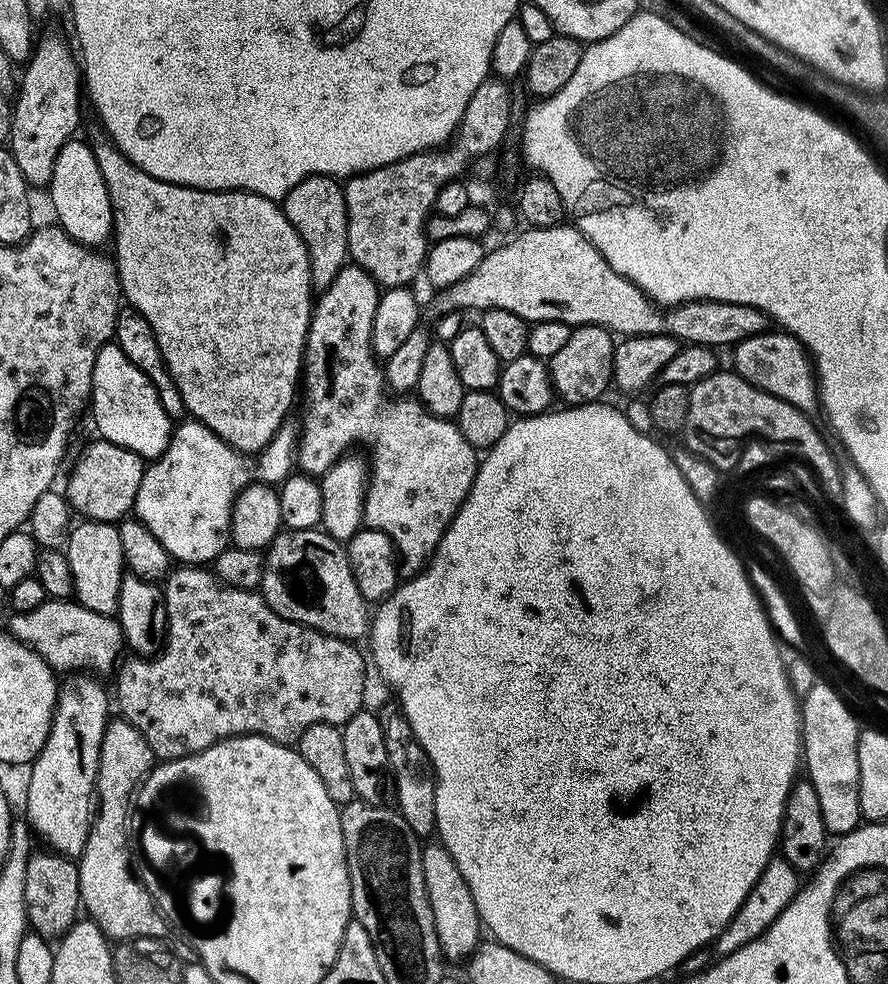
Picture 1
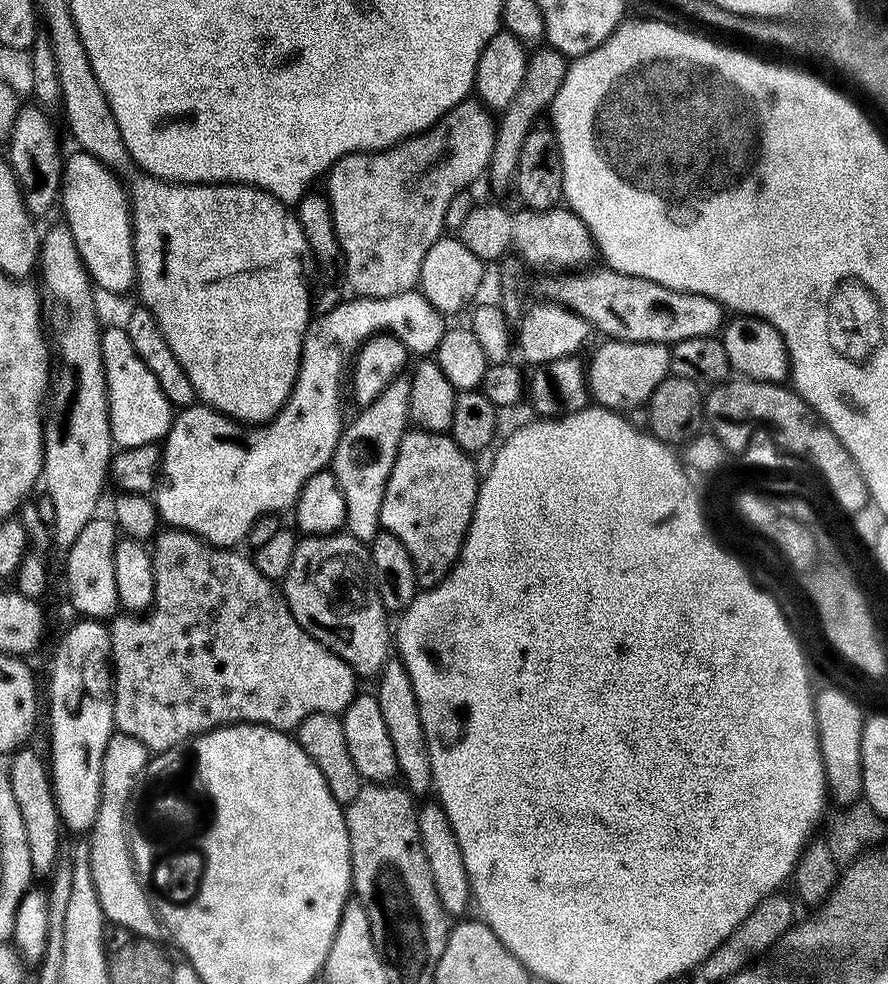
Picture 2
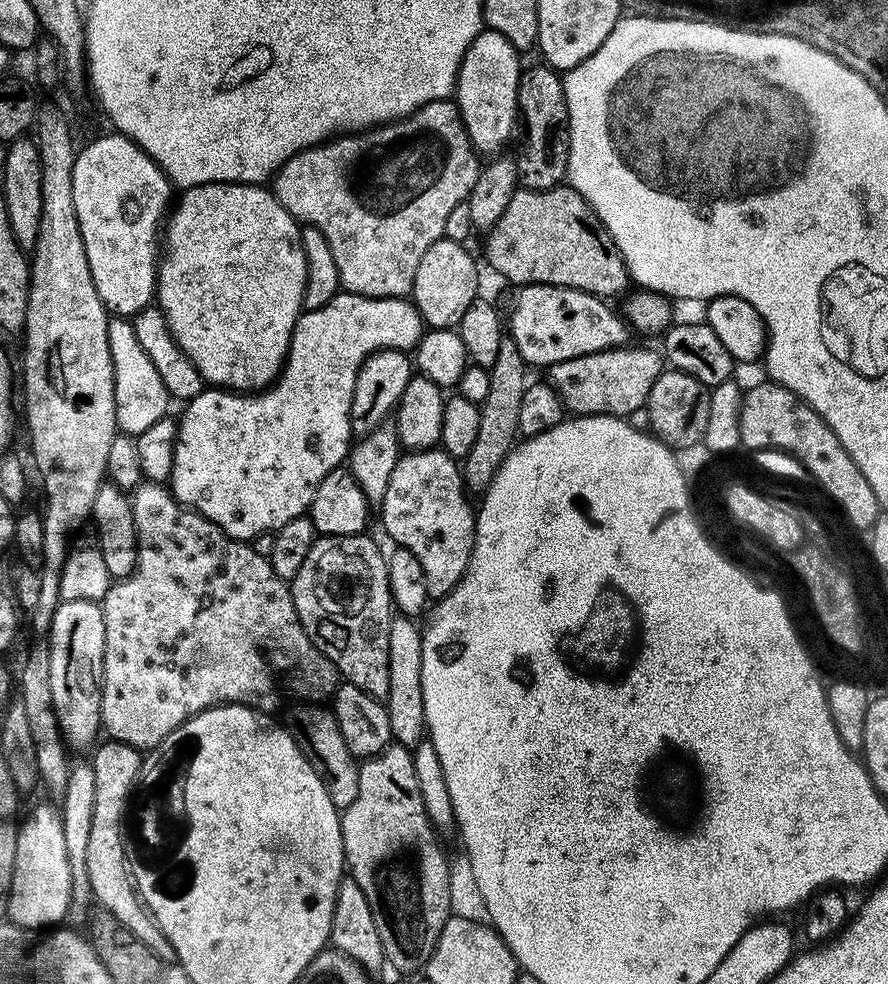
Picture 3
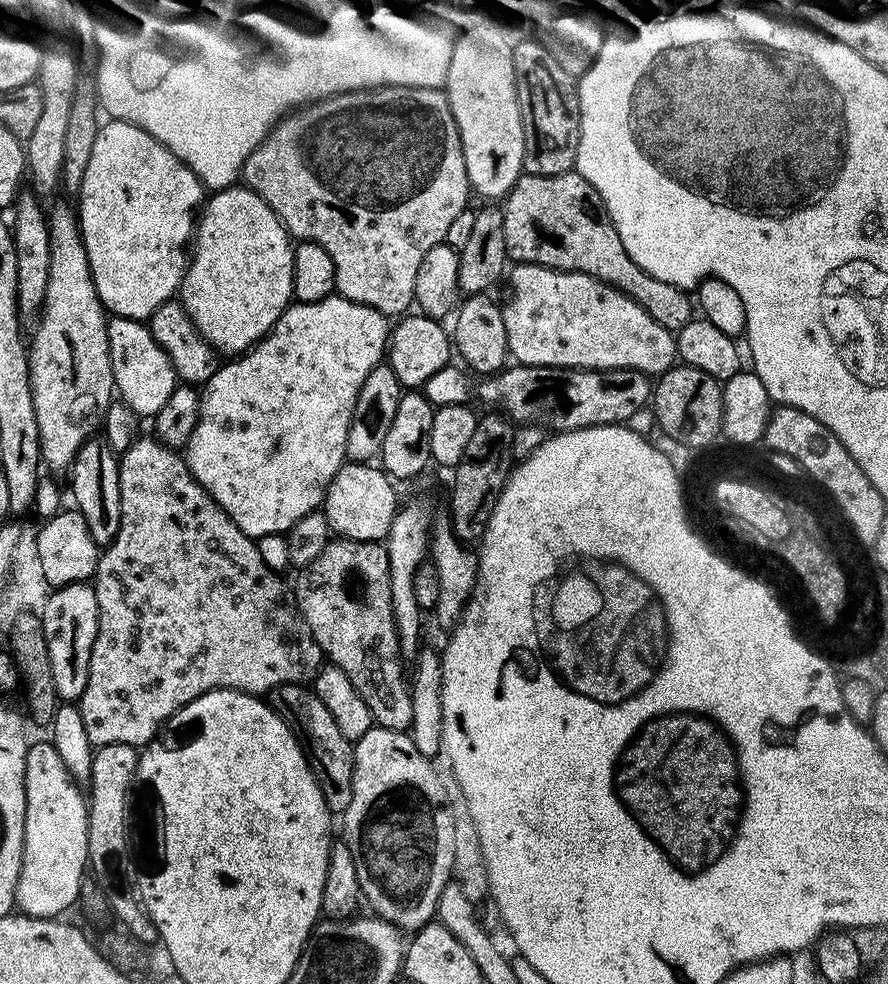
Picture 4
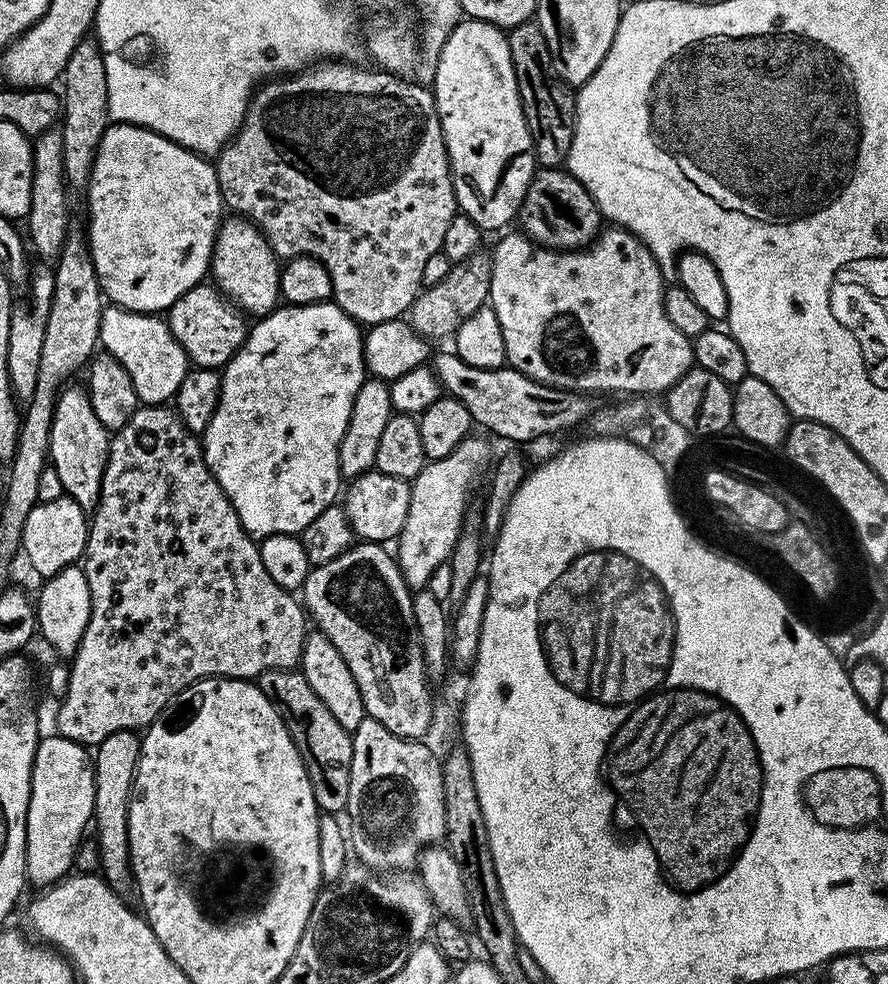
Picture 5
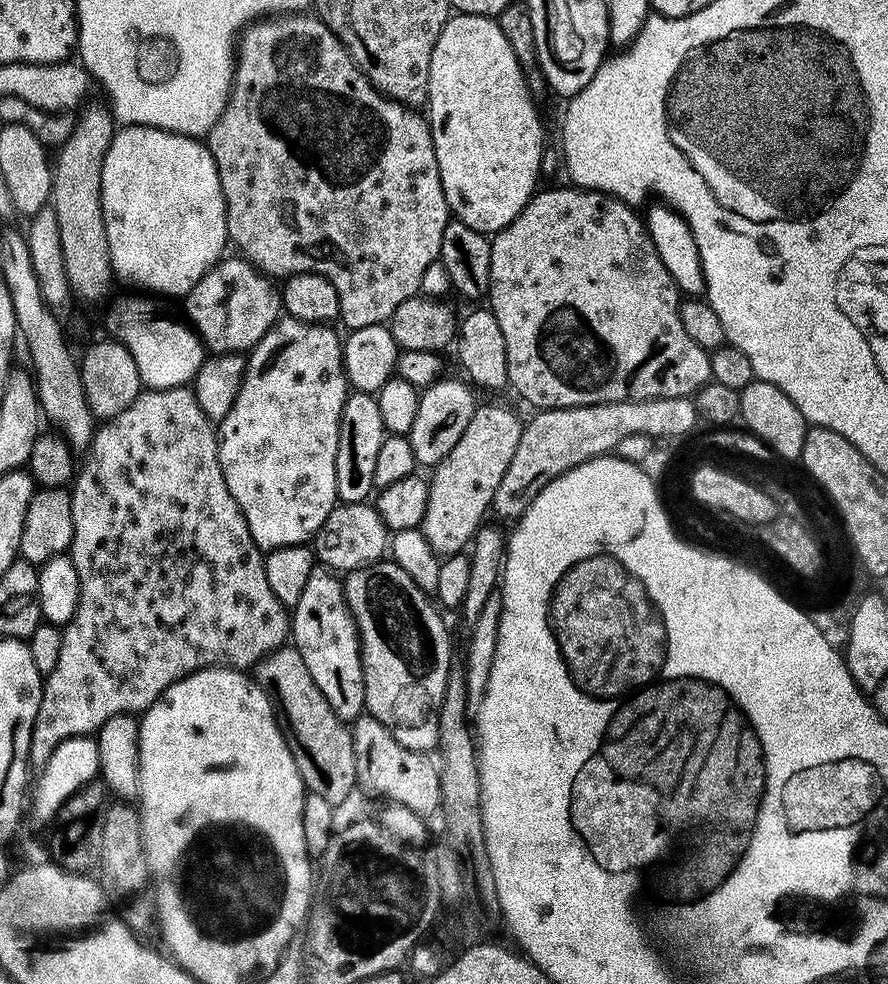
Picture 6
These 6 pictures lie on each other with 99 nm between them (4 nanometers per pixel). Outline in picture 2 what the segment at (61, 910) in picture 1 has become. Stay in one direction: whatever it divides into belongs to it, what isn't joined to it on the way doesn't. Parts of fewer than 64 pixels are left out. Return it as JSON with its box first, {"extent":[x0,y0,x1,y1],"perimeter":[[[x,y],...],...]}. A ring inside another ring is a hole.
{"extent":[8,746,62,877],"perimeter":[[[24,746],[17,749],[11,755],[10,760],[12,762],[9,761],[8,769],[13,797],[26,830],[31,868],[33,873],[39,877],[48,873],[56,862],[62,826],[52,796],[51,779],[47,765],[43,757],[40,758],[31,748],[30,746]]]}

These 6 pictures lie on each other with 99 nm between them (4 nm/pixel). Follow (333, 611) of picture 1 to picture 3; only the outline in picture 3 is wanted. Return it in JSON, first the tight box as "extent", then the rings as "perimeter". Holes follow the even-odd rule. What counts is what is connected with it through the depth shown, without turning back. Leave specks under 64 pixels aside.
{"extent":[290,534,394,697],"perimeter":[[[368,534],[313,539],[310,554],[290,587],[300,625],[337,673],[366,694],[387,697],[394,605],[388,585],[388,562],[379,546]]]}

